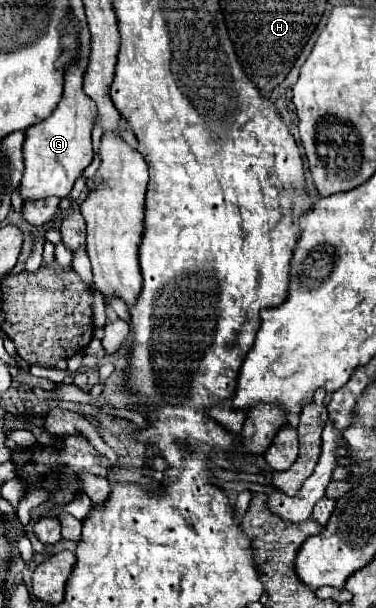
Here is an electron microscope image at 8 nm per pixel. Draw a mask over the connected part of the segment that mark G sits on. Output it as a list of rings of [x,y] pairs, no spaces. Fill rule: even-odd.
[[[77,63],[65,69],[65,93],[55,111],[43,121],[31,125],[25,131],[23,159],[25,173],[19,185],[19,193],[23,201],[29,199],[45,199],[45,197],[69,197],[75,179],[83,173],[83,169],[93,161],[91,147],[91,129],[93,129],[95,103],[83,93],[83,71]]]

